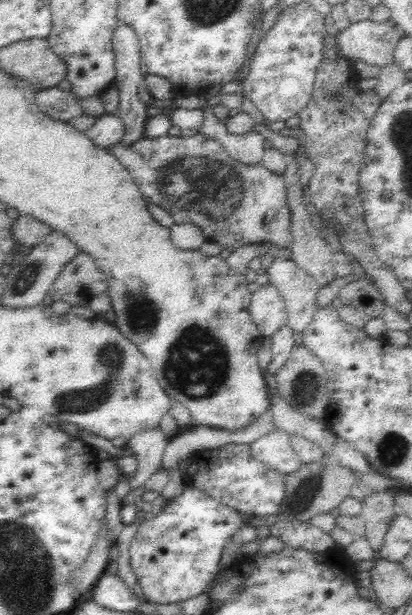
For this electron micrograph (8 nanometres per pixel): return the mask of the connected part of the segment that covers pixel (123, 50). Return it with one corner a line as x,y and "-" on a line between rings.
122,23
113,31
113,50
116,57
116,79
115,84
119,92
119,105
116,115
122,119
126,126
126,133
122,137
122,145
132,145
134,141
142,140
145,126
149,119
146,106
138,98
138,87
143,83
143,74
141,69
141,45
137,33
131,28
131,25

